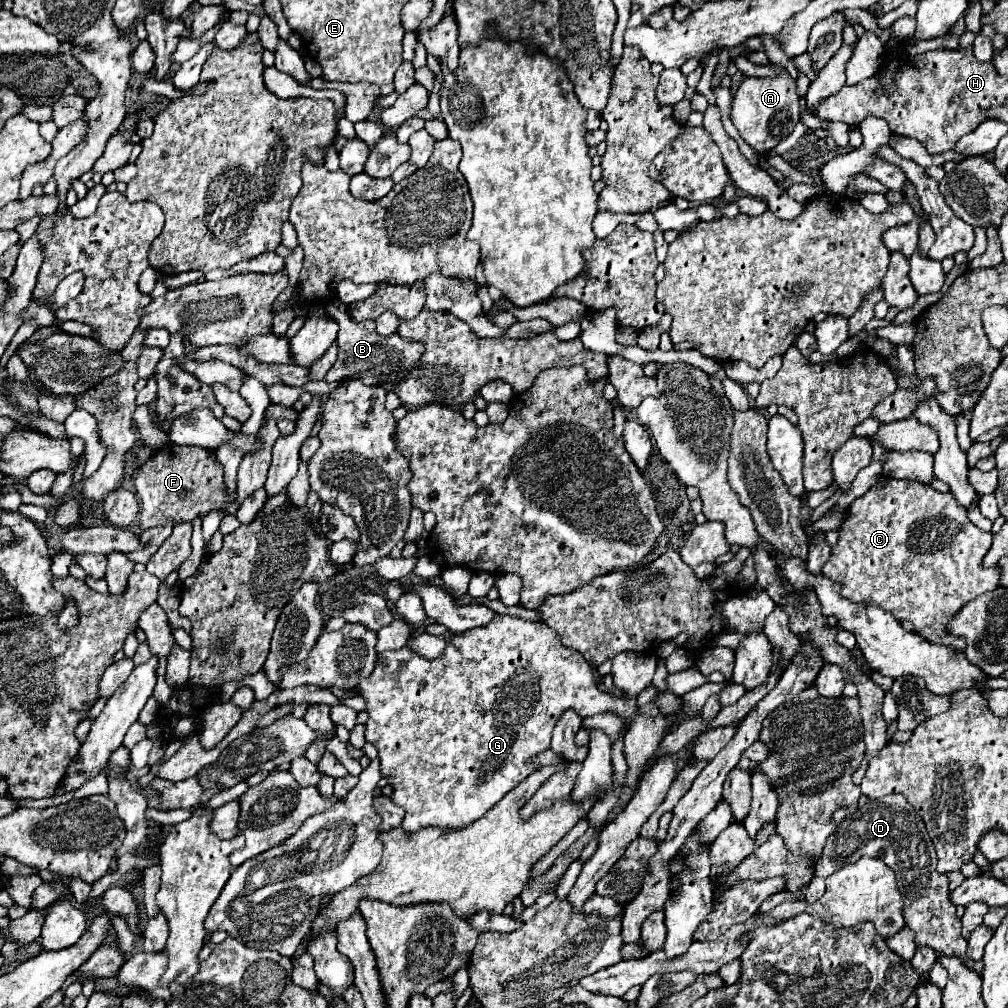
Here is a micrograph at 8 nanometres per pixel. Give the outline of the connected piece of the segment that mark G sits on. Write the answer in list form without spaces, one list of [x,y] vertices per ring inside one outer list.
[[[496,614],[490,624],[484,628],[474,628],[474,630],[466,630],[462,634],[454,634],[450,644],[446,644],[442,656],[438,656],[434,660],[422,658],[408,646],[404,646],[402,650],[388,650],[388,652],[378,654],[374,672],[368,678],[362,678],[362,682],[358,684],[358,692],[364,698],[366,712],[370,716],[366,722],[366,740],[376,744],[376,748],[380,752],[378,758],[382,762],[382,774],[384,774],[384,778],[390,778],[390,784],[396,788],[392,794],[392,802],[396,802],[398,806],[402,806],[406,810],[402,828],[408,834],[414,834],[416,830],[426,828],[426,826],[462,828],[462,826],[478,820],[480,816],[484,816],[496,802],[500,802],[512,788],[516,788],[522,780],[526,780],[536,770],[536,756],[538,756],[538,752],[550,748],[552,730],[566,710],[574,710],[582,718],[614,710],[624,720],[634,720],[634,702],[636,702],[636,698],[630,698],[630,700],[616,698],[612,694],[604,694],[602,690],[598,690],[594,670],[588,664],[588,660],[578,650],[566,648],[560,642],[560,636],[550,626],[546,626],[544,622],[532,622],[532,620],[524,620],[524,618],[506,614]]]

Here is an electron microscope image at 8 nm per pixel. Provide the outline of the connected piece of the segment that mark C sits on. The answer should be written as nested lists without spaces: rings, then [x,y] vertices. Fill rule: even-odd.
[[[880,476],[864,496],[850,504],[850,514],[840,528],[838,542],[832,546],[832,554],[822,568],[822,574],[842,582],[842,596],[852,602],[878,604],[882,610],[892,612],[900,622],[914,622],[914,632],[924,640],[964,650],[962,638],[950,638],[950,634],[946,634],[946,622],[950,622],[950,618],[978,594],[998,588],[998,568],[982,566],[982,558],[990,550],[990,544],[992,534],[968,520],[966,508],[956,502],[952,492],[940,494],[918,480]]]

